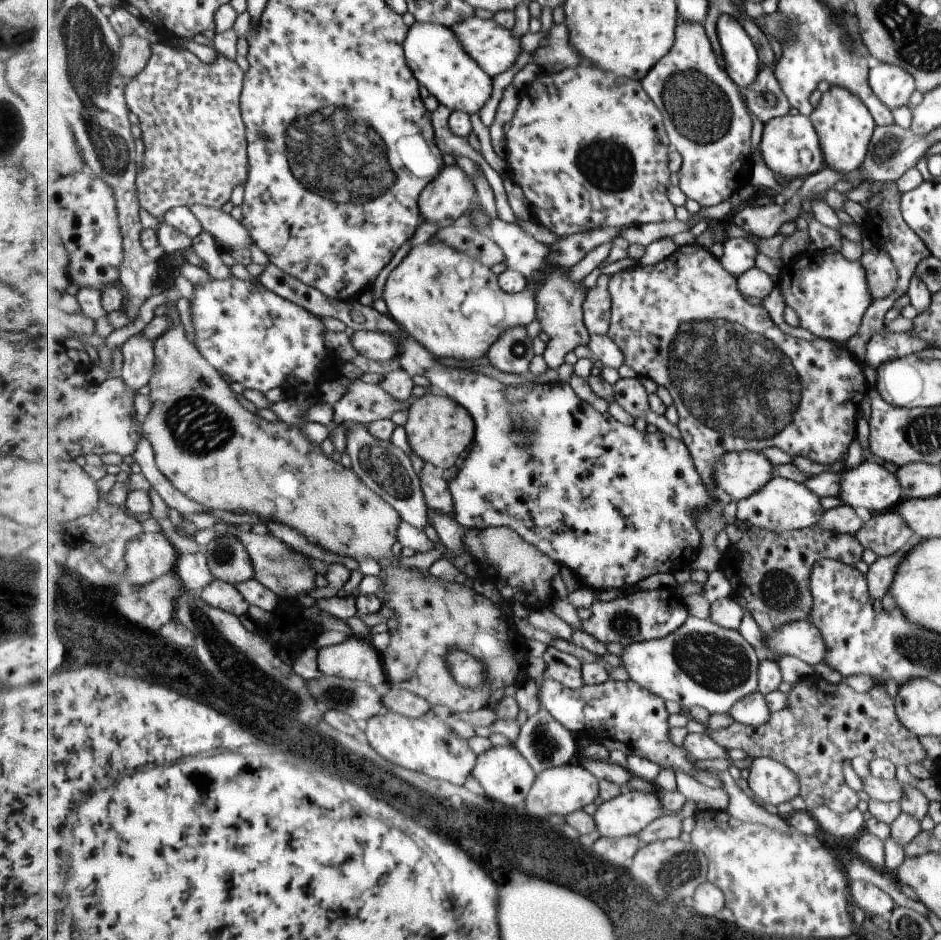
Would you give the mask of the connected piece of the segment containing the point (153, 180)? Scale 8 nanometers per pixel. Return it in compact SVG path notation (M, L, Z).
M156 42L150 64L127 88L127 100L139 117L145 145L145 168L138 177L141 206L161 221L173 208L203 204L221 209L230 203L236 186L250 180L249 129L241 105L246 73L236 60L216 54L216 60L208 64L186 48Z

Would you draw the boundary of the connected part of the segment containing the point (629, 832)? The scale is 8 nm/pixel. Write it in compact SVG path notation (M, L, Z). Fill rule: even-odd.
M630 790L605 801L595 814L602 837L625 837L641 834L655 820L664 816L661 792L651 794Z

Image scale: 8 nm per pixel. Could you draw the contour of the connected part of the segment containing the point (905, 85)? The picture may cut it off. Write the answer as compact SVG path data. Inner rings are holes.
M873 62L869 70L869 85L888 110L908 106L916 90L915 78L911 74L897 66L878 62Z

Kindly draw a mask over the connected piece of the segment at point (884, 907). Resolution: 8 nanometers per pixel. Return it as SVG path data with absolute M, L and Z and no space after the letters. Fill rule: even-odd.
M863 880L852 882L850 892L852 892L854 902L862 908L866 917L884 916L896 907L890 895Z

